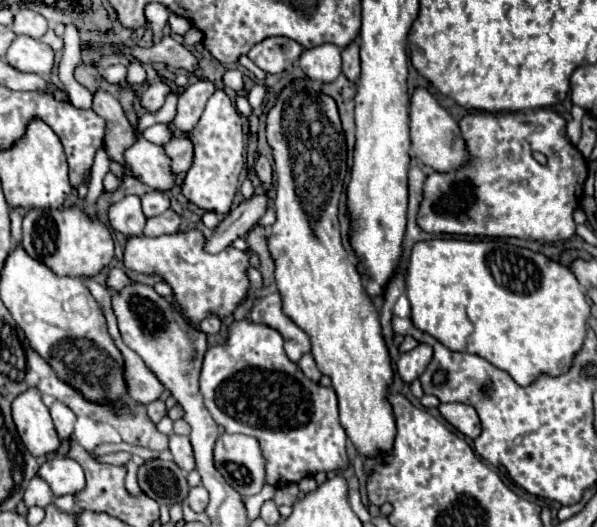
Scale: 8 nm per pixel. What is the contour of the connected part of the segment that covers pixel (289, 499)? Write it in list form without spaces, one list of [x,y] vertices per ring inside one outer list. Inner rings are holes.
[[[288,484],[288,486],[284,486],[284,488],[278,488],[276,494],[274,494],[274,502],[276,502],[276,504],[288,504],[288,506],[292,506],[292,504],[296,502],[298,492],[300,492],[300,490],[298,490],[296,484]]]

